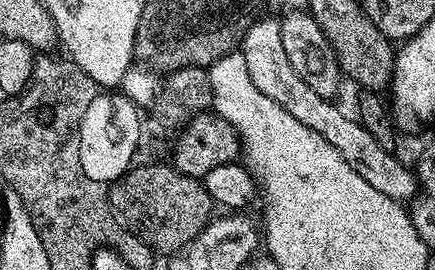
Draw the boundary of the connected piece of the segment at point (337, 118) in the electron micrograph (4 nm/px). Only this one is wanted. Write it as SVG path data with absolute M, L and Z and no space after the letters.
M271 16L263 17L252 21L251 26L243 33L241 43L245 68L253 84L257 84L257 88L261 88L261 92L265 92L269 100L277 100L277 104L281 104L281 108L285 108L289 116L301 120L301 124L325 136L325 140L329 140L329 144L333 144L333 148L337 148L341 156L345 156L347 163L361 176L365 176L365 180L369 180L369 184L373 184L377 192L383 192L385 196L402 204L414 199L417 183L412 167L402 166L398 157L394 153L385 152L359 121L354 117L346 118L334 106L334 101L317 96L317 92L313 92L313 88L309 88L309 84L305 84L305 80L301 80L297 72L293 72L293 64L289 64L289 56L285 56L285 48L281 44L279 22Z

